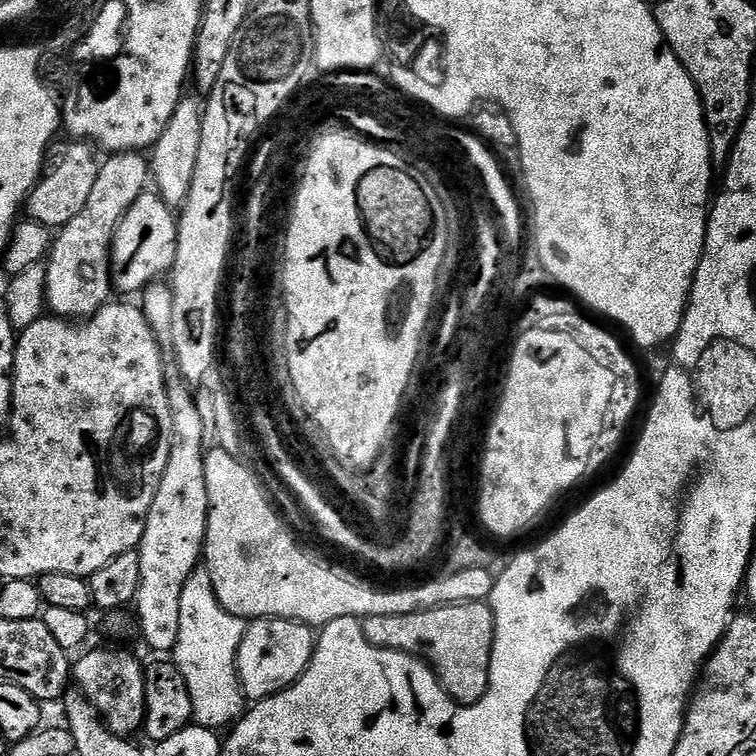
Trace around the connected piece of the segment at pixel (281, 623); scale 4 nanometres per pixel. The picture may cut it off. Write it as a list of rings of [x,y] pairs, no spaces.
[[[265,618],[251,621],[237,654],[237,672],[245,697],[255,702],[286,690],[308,669],[316,642],[313,629],[299,620]]]

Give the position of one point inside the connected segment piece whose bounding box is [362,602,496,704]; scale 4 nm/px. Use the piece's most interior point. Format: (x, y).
(456, 641)

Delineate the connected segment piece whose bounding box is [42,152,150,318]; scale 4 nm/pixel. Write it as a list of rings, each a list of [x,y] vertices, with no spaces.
[[[117,152],[109,155],[107,159],[100,165],[98,182],[94,182],[94,191],[90,193],[86,206],[65,228],[55,233],[52,251],[48,253],[46,286],[42,296],[47,307],[60,318],[87,318],[113,299],[112,243],[122,218],[130,210],[130,206],[138,202],[138,198],[150,184],[150,160],[147,155],[138,152]]]

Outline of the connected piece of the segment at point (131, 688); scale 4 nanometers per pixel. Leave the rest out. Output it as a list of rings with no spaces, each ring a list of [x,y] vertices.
[[[96,648],[87,652],[74,664],[74,680],[80,683],[79,691],[94,705],[109,732],[125,738],[131,737],[131,732],[139,733],[144,727],[146,714],[145,665],[140,665],[138,657],[116,648]]]

